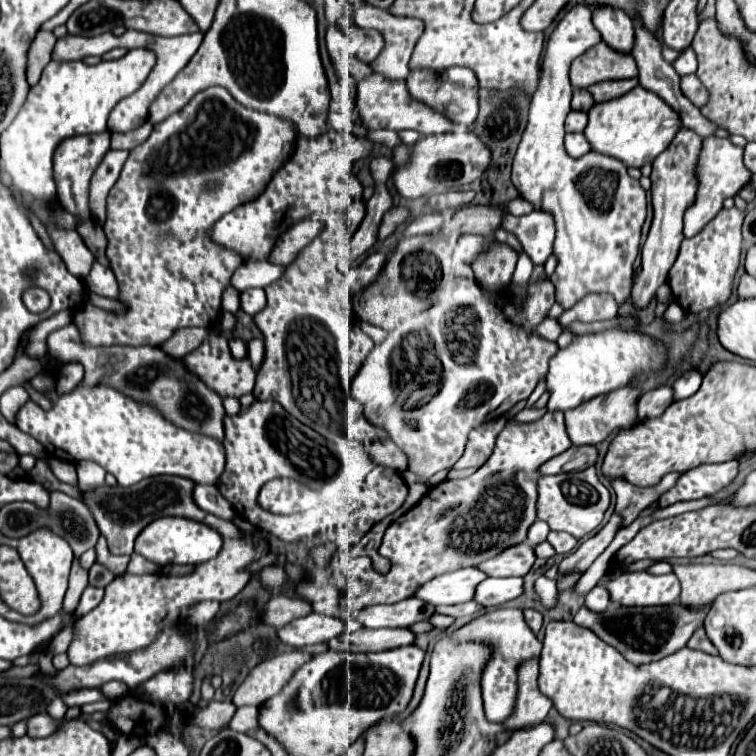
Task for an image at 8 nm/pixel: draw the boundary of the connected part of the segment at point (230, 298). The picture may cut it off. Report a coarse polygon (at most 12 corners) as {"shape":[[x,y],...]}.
{"shape":[[228,287],[222,295],[222,307],[230,313],[240,309],[240,293]]}

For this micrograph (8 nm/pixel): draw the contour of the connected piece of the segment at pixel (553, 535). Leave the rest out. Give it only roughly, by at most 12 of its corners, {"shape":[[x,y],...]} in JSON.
{"shape":[[550,531],[548,543],[556,553],[574,551],[578,539],[570,533]]}

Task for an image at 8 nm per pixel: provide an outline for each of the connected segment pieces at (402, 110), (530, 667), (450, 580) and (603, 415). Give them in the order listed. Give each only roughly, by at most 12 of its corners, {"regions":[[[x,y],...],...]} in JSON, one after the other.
{"regions":[[[380,73],[358,81],[366,129],[452,131],[442,113]],[[538,659],[518,669],[518,705],[504,727],[544,721],[552,703],[540,693]],[[458,569],[430,579],[414,597],[430,605],[456,605],[474,597],[486,575]],[[634,385],[566,411],[574,445],[638,423]]]}

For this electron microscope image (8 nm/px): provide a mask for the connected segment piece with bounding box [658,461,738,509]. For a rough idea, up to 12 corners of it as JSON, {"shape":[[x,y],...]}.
{"shape":[[738,461],[700,465],[680,475],[658,509],[702,499],[728,487]]}

